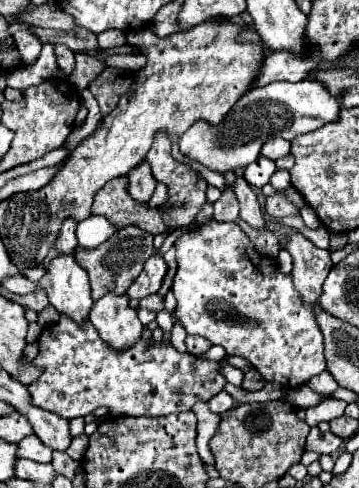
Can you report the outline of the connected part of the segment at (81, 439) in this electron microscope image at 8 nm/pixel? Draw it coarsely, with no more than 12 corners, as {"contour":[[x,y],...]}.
{"contour":[[85,433],[73,437],[67,455],[81,461],[89,437]]}

